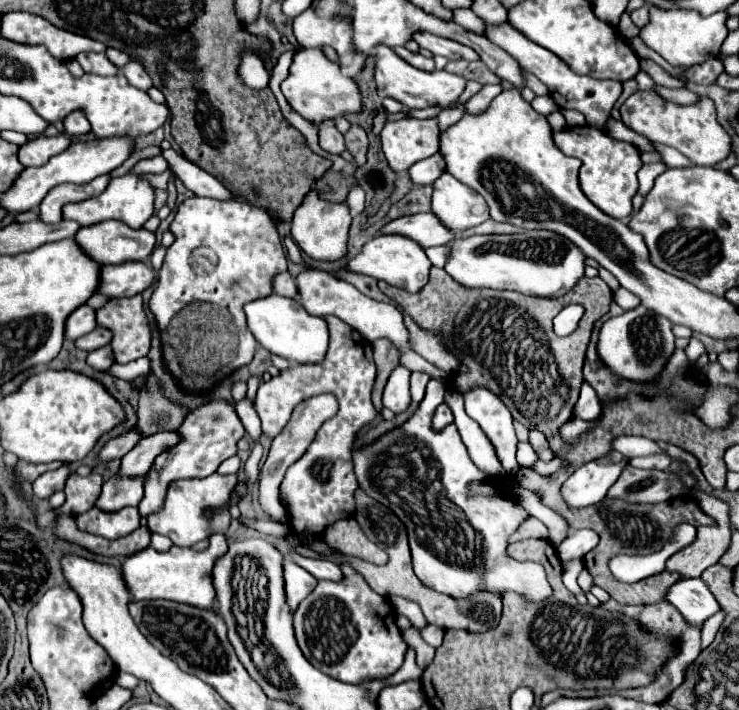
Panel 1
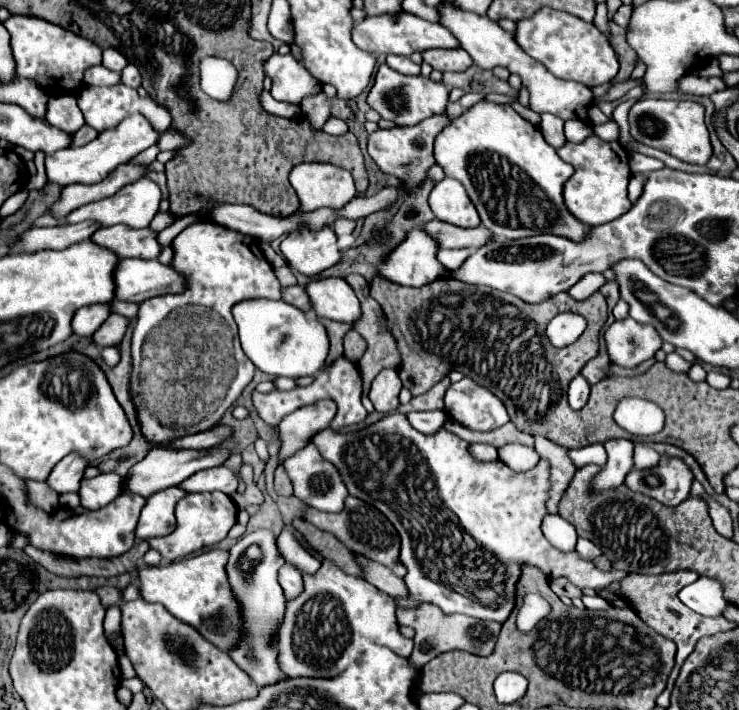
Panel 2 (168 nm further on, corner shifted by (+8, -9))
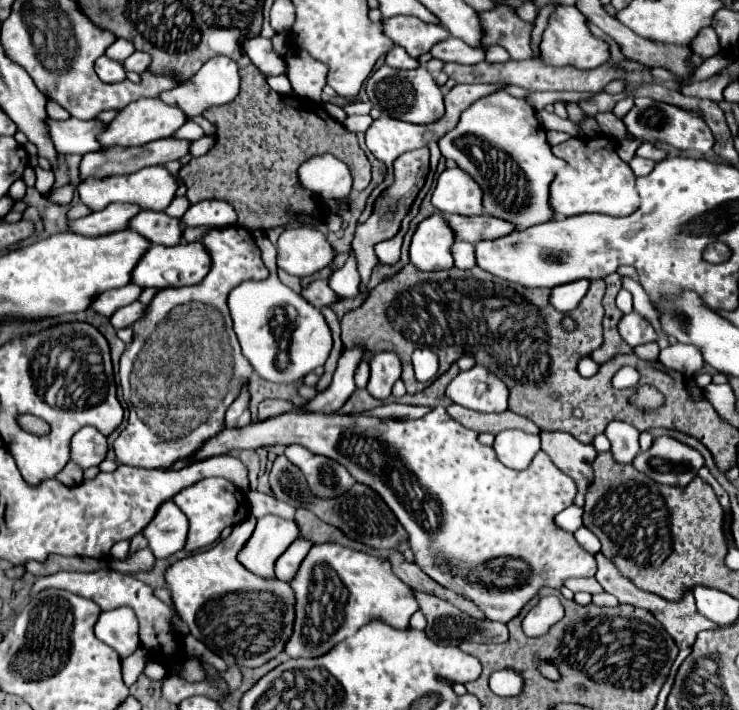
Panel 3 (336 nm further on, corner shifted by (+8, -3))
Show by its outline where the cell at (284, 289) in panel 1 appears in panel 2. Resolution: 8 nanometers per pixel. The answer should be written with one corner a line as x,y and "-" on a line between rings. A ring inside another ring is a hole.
286,286
286,288
282,288
282,300
296,306
302,312
310,312
310,300
304,292
304,286

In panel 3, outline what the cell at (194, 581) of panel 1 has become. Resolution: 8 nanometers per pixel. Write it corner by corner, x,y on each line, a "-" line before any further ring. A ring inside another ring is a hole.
250,516
238,526
234,526
232,534
226,540
220,540
210,550
178,560
166,570
166,582
172,592
172,600
182,620
188,624
190,634
202,644
206,644
206,648
218,654
226,664
238,668
258,668
268,660
276,658
290,640
290,630
294,630
294,592
290,584
278,578
258,578
250,574
250,570
244,570
244,566
238,562
238,552
250,540
254,526
256,518

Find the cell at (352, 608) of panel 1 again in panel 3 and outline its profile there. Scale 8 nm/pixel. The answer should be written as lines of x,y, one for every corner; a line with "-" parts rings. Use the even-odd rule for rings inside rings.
332,542
314,544
290,584
296,594
294,634
284,648
290,658
326,654
370,618
382,618
394,628
408,628
410,616
420,608
414,590
392,572
390,560
-
324,622
328,622
328,630

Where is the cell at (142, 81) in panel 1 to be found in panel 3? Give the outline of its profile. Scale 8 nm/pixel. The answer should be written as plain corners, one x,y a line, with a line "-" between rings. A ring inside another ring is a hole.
134,52
130,58
126,58
124,68
126,70
134,70
134,72
144,72
150,66
150,54
146,52

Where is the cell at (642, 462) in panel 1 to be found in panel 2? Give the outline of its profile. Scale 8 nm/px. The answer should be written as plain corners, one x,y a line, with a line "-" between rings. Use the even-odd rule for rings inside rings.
636,444
634,446
634,470
654,468
654,464
660,464
660,454
654,452
646,444

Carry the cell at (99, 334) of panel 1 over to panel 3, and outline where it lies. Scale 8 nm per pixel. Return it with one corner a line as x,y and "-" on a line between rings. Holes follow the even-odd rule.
132,302
132,304
124,306
124,308
118,308
118,310
112,314
112,326
114,326
116,330
128,328
128,326
132,326
138,318
142,318
144,310
146,310
146,304
142,304
142,302

